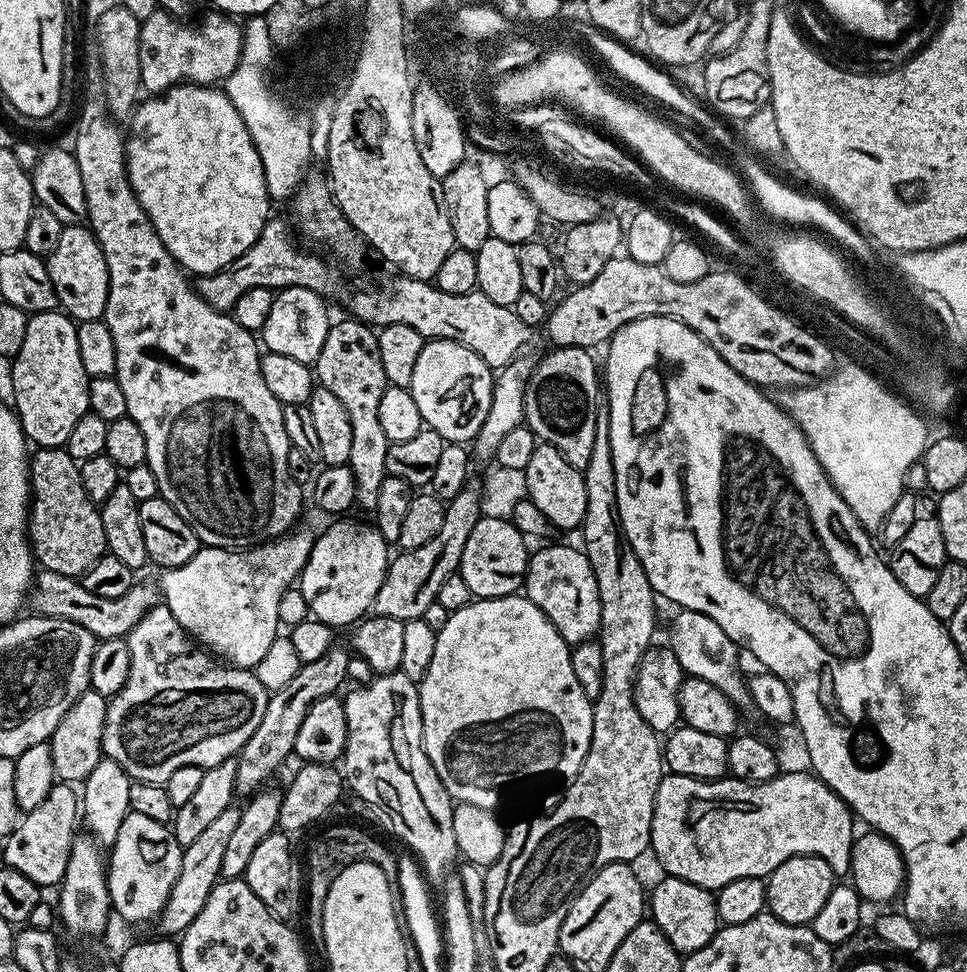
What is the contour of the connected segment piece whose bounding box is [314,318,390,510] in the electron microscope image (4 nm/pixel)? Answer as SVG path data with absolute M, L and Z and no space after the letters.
M355 318L340 320L331 325L326 334L326 342L322 342L322 354L318 354L314 365L314 376L319 387L330 390L342 402L346 415L350 417L352 436L350 445L350 458L347 466L353 472L354 490L356 491L355 503L368 510L375 509L378 502L378 490L382 490L382 482L389 475L386 470L386 450L390 441L378 423L378 401L388 389L389 382L386 370L382 370L382 354L378 350L378 335L369 325Z

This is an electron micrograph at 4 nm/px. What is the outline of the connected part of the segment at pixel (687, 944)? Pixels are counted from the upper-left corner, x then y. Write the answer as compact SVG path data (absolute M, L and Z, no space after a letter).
M665 875L664 880L650 888L650 919L666 934L670 946L681 954L702 950L721 927L716 909L716 897L709 889L694 886L677 876Z

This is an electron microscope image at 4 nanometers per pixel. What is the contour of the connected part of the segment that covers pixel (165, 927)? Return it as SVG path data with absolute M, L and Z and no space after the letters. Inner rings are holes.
M229 806L194 838L192 844L184 848L184 857L178 878L170 890L170 898L166 906L160 912L154 921L154 927L157 928L159 935L164 938L179 937L202 914L202 906L206 906L206 898L210 898L212 888L218 883L218 873L222 866L222 854L226 854L226 842L230 842L230 834L234 834L234 826L238 826L240 817L240 808Z

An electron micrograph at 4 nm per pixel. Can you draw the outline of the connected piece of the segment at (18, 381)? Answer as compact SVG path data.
M60 310L31 313L26 326L26 339L22 342L22 350L18 350L11 364L12 396L16 399L14 411L20 417L20 425L25 437L37 449L65 447L70 438L70 430L74 430L78 418L82 418L82 414L88 412L90 379L82 366L82 357L78 355L78 334L72 317Z

